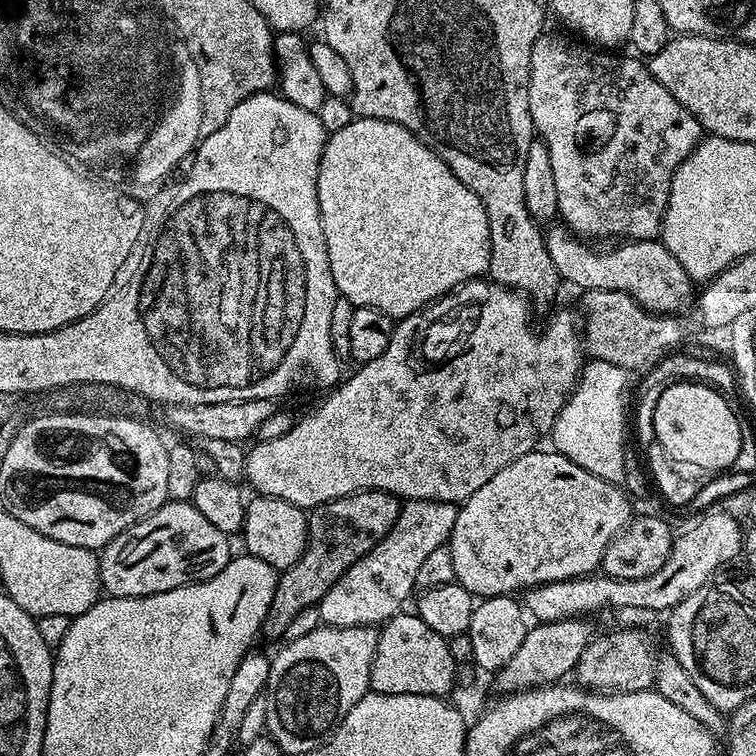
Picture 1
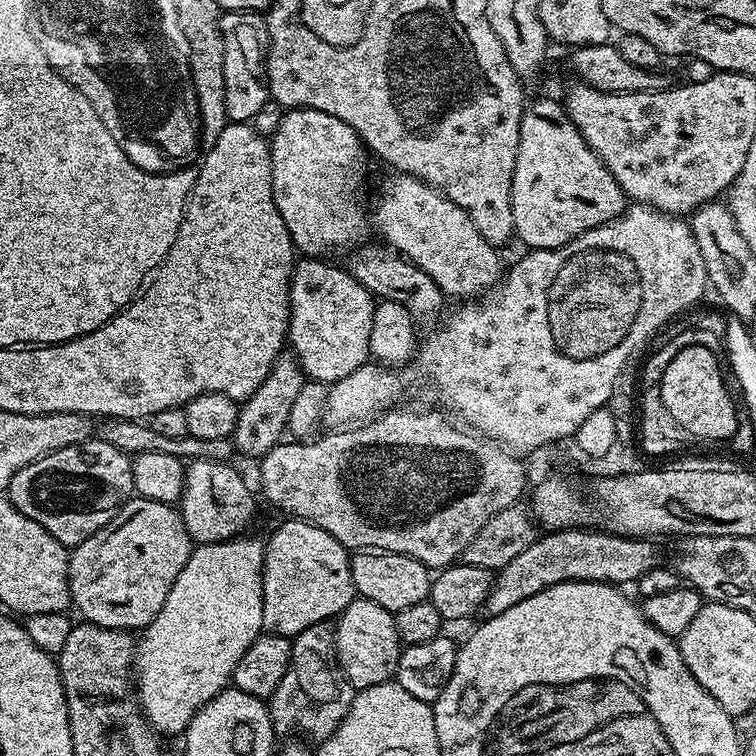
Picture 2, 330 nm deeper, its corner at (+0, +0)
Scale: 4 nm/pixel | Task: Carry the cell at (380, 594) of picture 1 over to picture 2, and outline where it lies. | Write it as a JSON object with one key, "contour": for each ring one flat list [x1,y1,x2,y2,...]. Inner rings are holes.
{"contour":[[327,623,310,625,292,636,291,642,292,664,286,670,286,678,278,682,278,690,274,690,268,704,272,728,280,738,307,738,323,742,338,730,346,718,354,689,340,669,340,661,336,658,336,638]]}

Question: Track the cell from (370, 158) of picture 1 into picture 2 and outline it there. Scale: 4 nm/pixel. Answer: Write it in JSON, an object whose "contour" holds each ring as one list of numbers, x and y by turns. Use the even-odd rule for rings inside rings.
{"contour":[[293,108,283,113,270,147,274,206,286,222,295,251,308,258,328,258,331,252,355,249,368,228,370,232,366,212,364,216,355,200,364,180,366,157,360,135,322,110]]}

